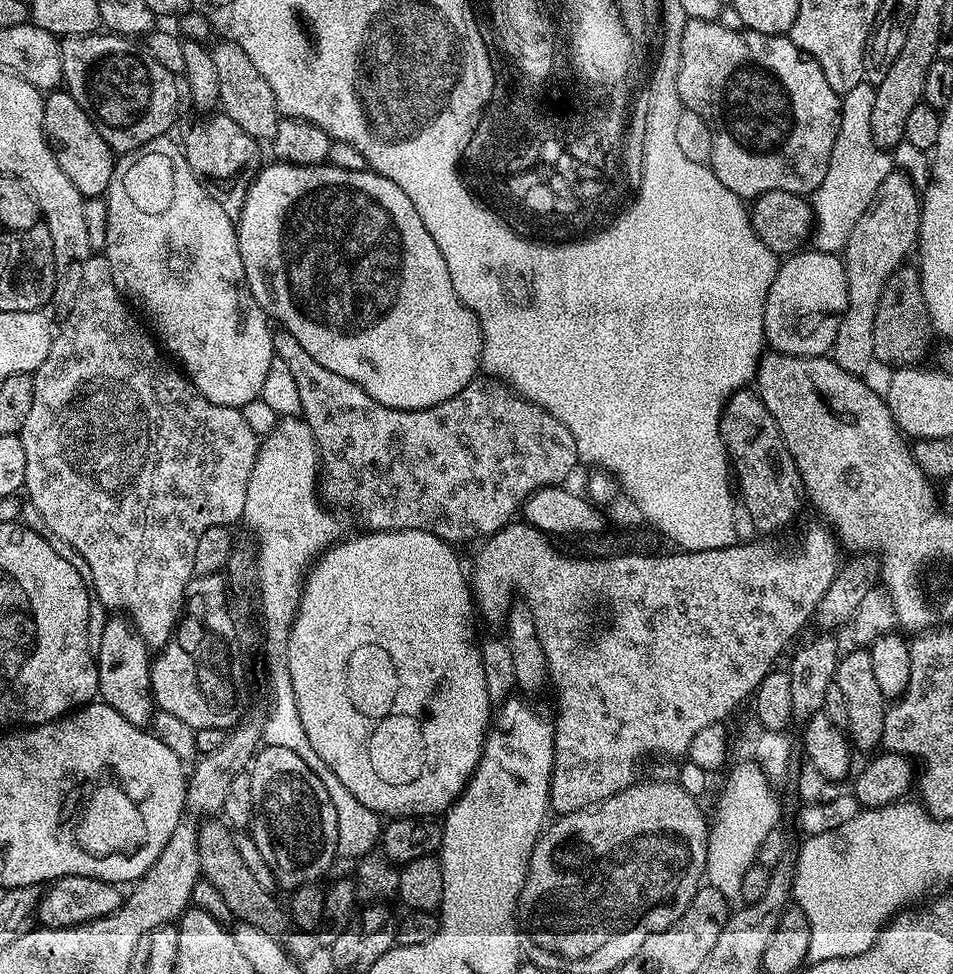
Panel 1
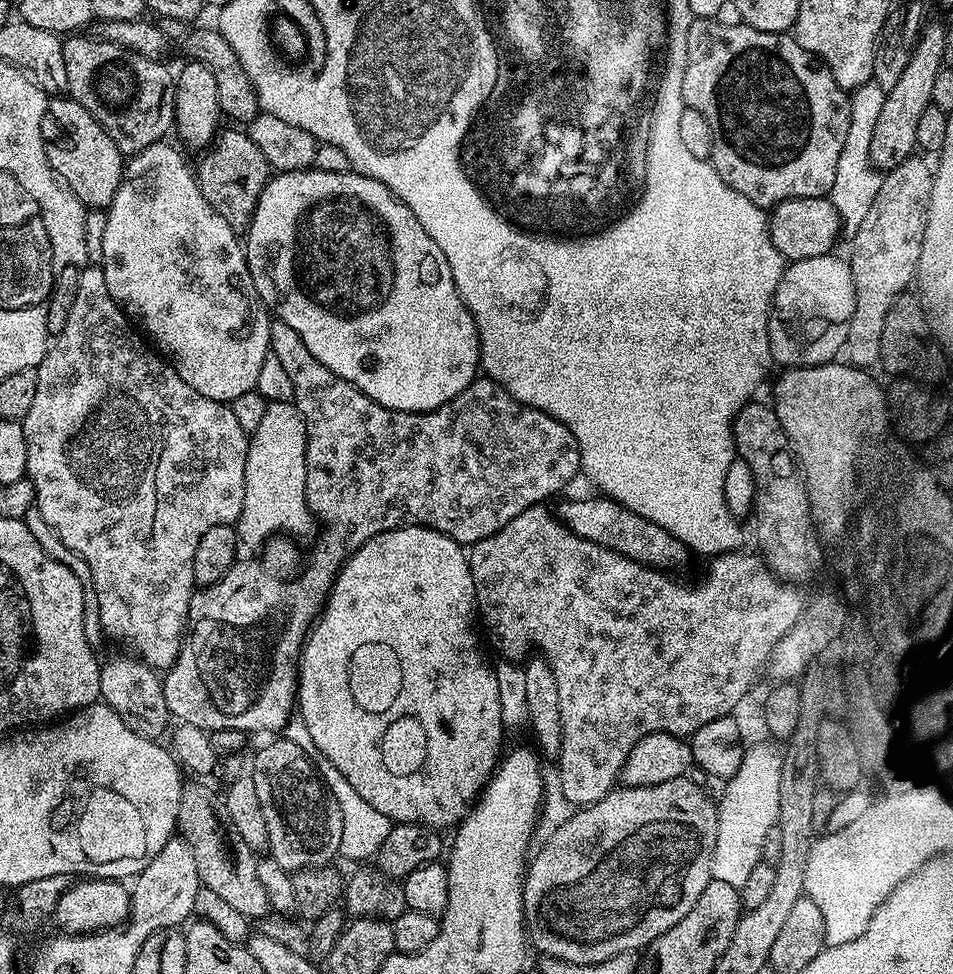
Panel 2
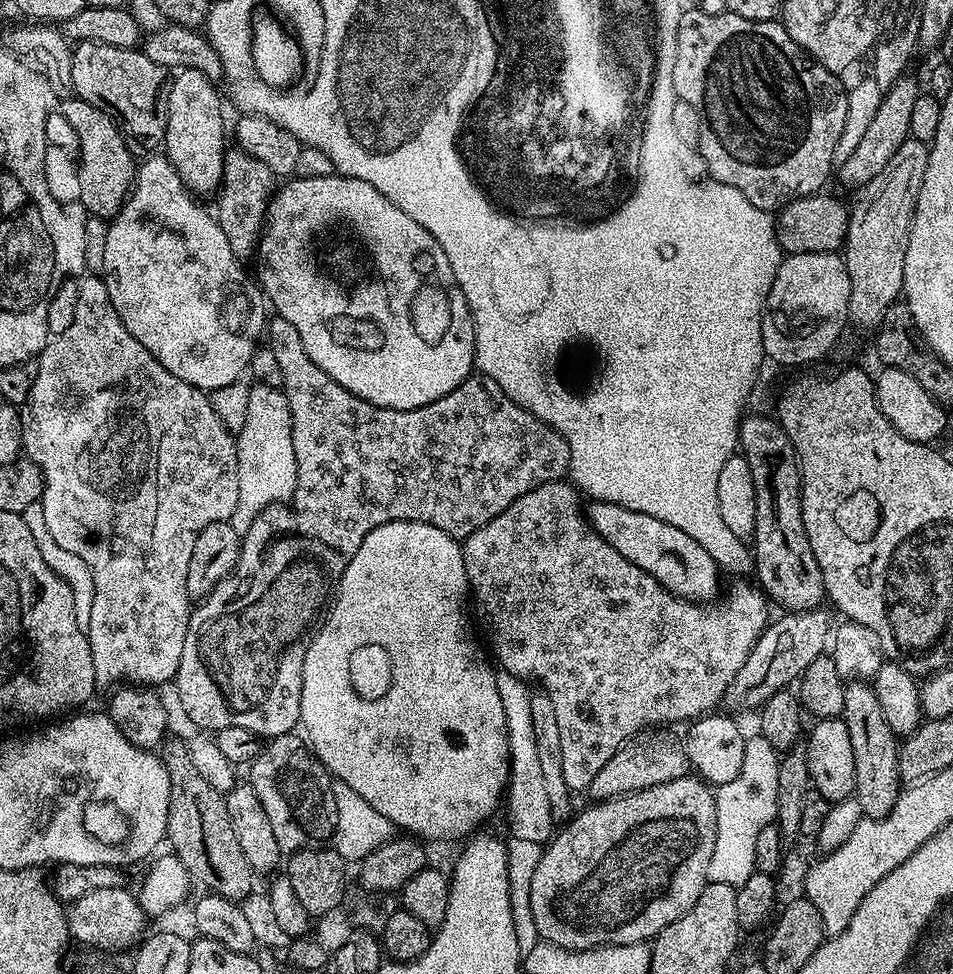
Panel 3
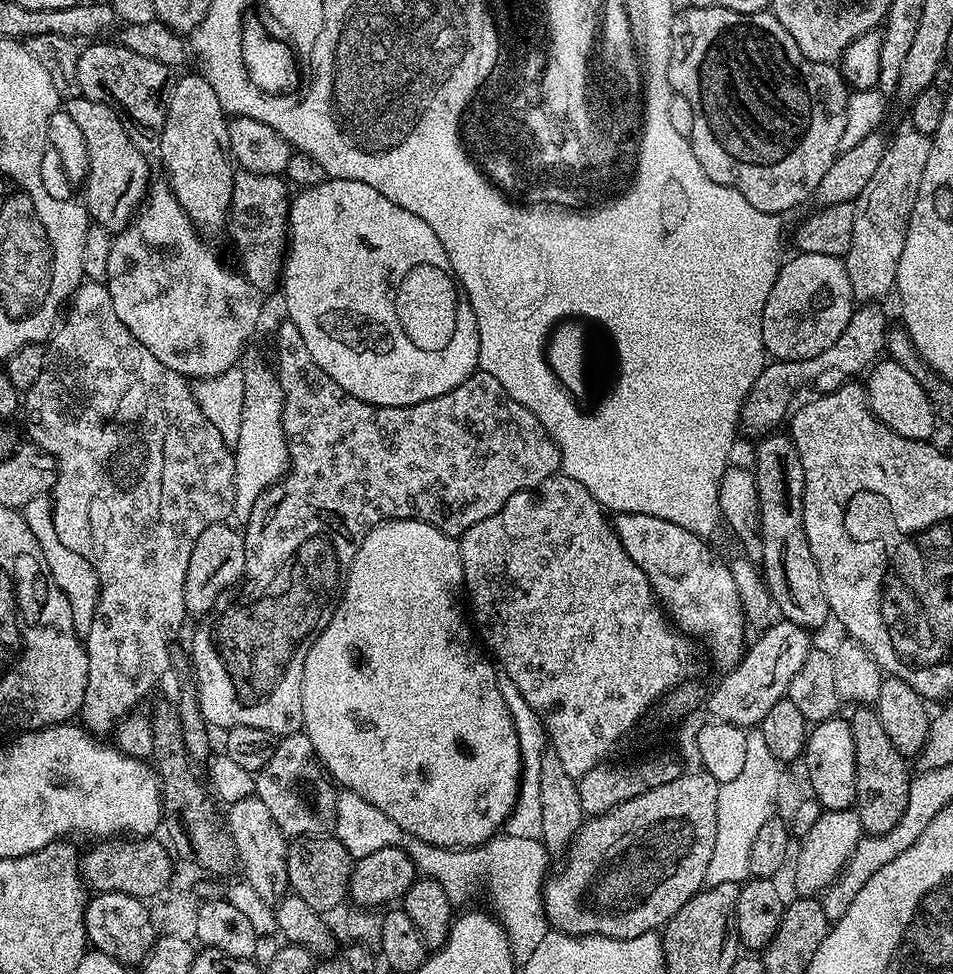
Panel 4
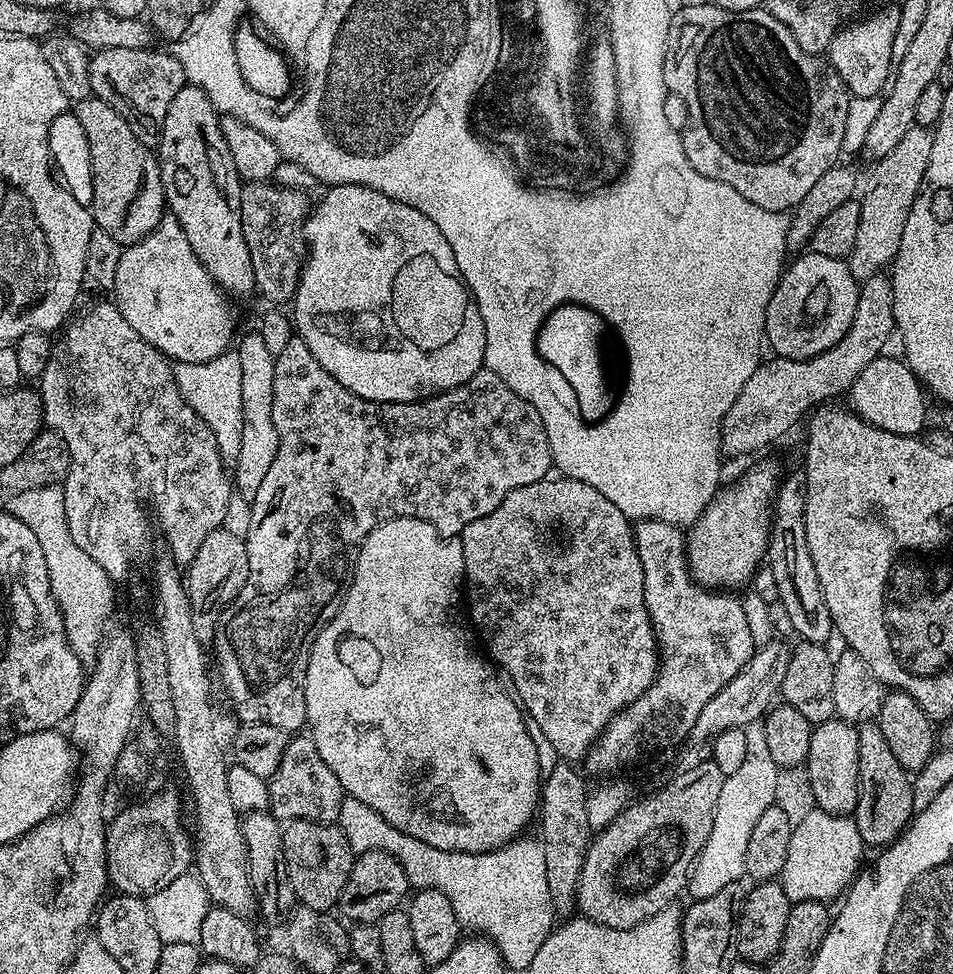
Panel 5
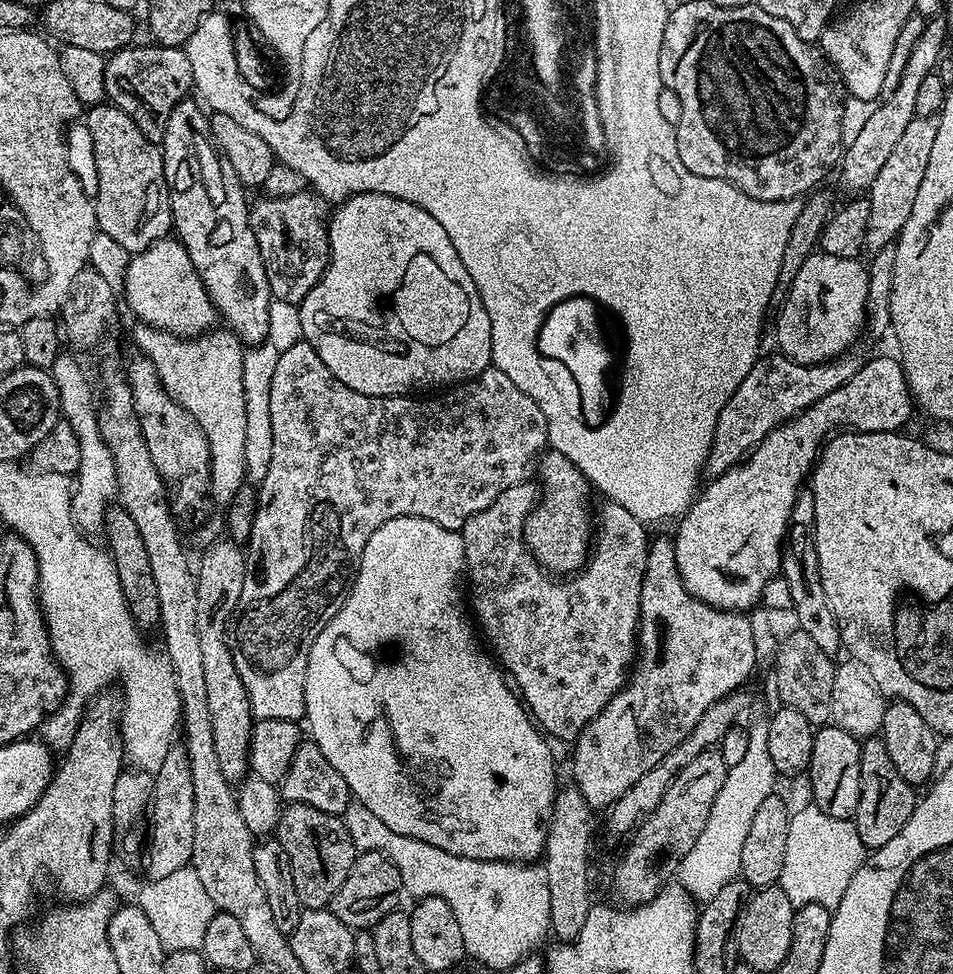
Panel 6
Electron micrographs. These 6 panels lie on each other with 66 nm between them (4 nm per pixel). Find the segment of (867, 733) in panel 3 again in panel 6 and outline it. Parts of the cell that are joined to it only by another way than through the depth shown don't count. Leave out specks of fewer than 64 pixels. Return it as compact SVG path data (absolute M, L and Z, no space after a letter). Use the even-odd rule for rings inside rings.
M868 738L860 746L860 769L862 782L860 783L860 797L856 807L854 823L858 830L858 838L862 838L865 849L875 850L886 846L902 826L914 814L918 792L913 785L898 774L890 753L886 750L886 742L879 738Z

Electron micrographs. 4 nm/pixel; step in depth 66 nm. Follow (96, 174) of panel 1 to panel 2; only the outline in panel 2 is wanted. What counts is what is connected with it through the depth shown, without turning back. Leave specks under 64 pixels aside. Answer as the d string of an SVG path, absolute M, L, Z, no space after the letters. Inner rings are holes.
M56 94L48 101L48 116L56 119L58 127L64 131L64 136L68 139L68 148L60 152L60 157L55 157L54 168L58 173L59 179L69 188L83 204L92 210L107 209L108 203L114 198L118 186L124 177L124 165L126 163L125 153L121 152L120 147L116 144L116 139L110 135L105 128L76 100L67 94Z

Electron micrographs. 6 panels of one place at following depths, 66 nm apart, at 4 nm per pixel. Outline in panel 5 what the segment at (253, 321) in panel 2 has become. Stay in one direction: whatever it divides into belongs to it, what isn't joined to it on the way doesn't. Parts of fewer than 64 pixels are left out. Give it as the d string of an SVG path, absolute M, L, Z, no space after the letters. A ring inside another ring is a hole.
M165 214L146 238L121 251L111 291L122 318L169 361L205 364L229 351L228 343L237 335L233 301L202 266L171 214Z

